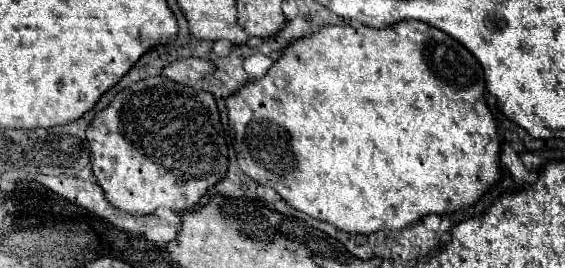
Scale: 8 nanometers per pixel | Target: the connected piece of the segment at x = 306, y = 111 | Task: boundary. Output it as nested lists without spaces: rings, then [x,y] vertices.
[[[404,20],[404,22],[398,22],[394,24],[392,28],[382,28],[382,30],[376,30],[376,28],[370,28],[370,26],[324,26],[320,28],[320,32],[312,34],[312,38],[300,38],[296,40],[296,44],[288,46],[286,50],[282,50],[282,56],[270,66],[268,74],[256,82],[248,82],[240,92],[232,94],[228,100],[226,100],[226,106],[228,106],[228,118],[230,118],[230,124],[234,126],[234,132],[236,132],[236,144],[238,144],[238,166],[240,170],[250,176],[252,180],[260,182],[260,184],[270,184],[282,200],[286,200],[290,206],[294,206],[296,210],[316,218],[316,220],[322,220],[322,222],[328,222],[348,234],[372,234],[372,232],[378,232],[378,230],[402,230],[406,226],[412,226],[416,222],[420,222],[424,216],[428,214],[444,214],[444,212],[456,212],[456,210],[466,210],[470,206],[474,206],[496,182],[502,180],[502,164],[500,164],[500,136],[498,136],[498,126],[496,126],[496,120],[492,116],[492,110],[488,108],[486,104],[486,84],[484,84],[484,72],[482,72],[482,66],[480,62],[458,42],[454,40],[452,36],[448,36],[446,32],[434,28],[434,26],[428,26],[424,22],[418,22],[418,20]]]

